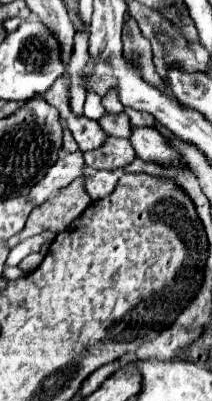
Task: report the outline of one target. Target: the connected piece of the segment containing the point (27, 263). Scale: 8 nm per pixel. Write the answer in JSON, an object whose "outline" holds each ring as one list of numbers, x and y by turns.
{"outline":[[32,253,26,256,18,265,24,272,33,271,40,265,43,257,39,253]]}

